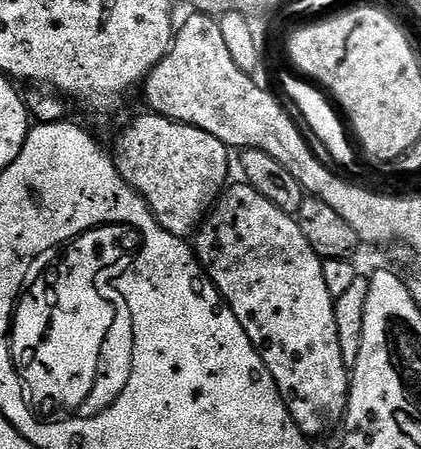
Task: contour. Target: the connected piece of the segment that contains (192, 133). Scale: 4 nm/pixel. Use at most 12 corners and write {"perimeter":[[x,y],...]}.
{"perimeter":[[144,113],[119,176],[188,239],[230,181],[230,147]]}

